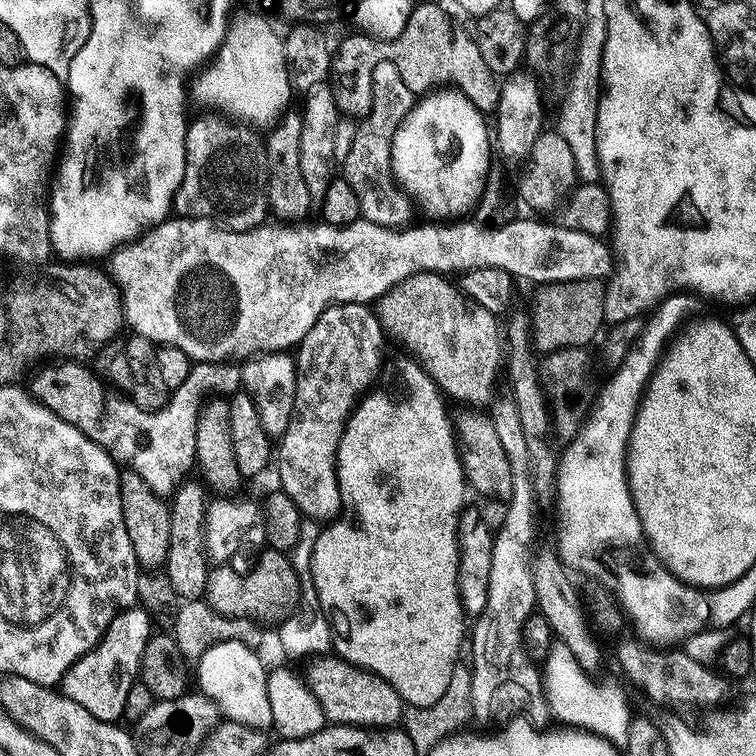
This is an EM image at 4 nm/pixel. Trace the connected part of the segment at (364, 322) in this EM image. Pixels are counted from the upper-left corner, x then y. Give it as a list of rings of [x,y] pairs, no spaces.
[[[329,304],[310,326],[294,352],[296,393],[294,410],[284,435],[278,440],[276,468],[280,471],[279,487],[298,506],[301,517],[328,522],[339,513],[340,487],[336,484],[336,447],[344,432],[344,424],[361,394],[367,393],[380,368],[380,346],[384,336],[380,319],[367,304]]]

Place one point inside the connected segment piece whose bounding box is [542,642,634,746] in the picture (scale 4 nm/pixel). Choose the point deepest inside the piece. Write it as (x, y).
(571, 695)

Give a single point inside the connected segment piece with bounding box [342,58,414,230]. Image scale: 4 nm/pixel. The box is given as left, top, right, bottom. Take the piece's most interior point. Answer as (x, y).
(368, 166)

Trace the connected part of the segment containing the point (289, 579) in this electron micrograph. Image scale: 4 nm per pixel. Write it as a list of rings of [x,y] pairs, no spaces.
[[[264,550],[260,561],[249,572],[235,572],[232,568],[213,567],[208,574],[204,596],[218,614],[230,618],[252,620],[261,626],[280,625],[290,618],[300,605],[301,577],[296,577],[289,557],[282,552]]]

